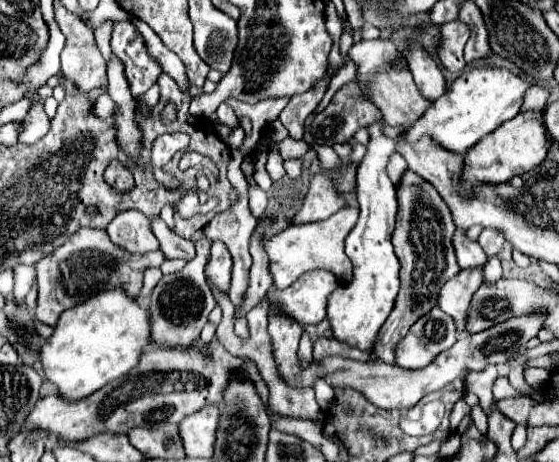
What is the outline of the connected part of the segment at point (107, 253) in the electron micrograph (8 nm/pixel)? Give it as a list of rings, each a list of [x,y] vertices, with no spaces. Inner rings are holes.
[[[80,228],[74,232],[64,246],[54,250],[36,264],[38,270],[38,300],[36,300],[36,320],[48,326],[58,322],[60,314],[76,304],[82,304],[92,294],[110,288],[122,288],[128,296],[136,296],[142,288],[144,270],[150,266],[160,266],[164,256],[160,250],[146,254],[130,254],[124,248],[110,242],[106,230]]]

